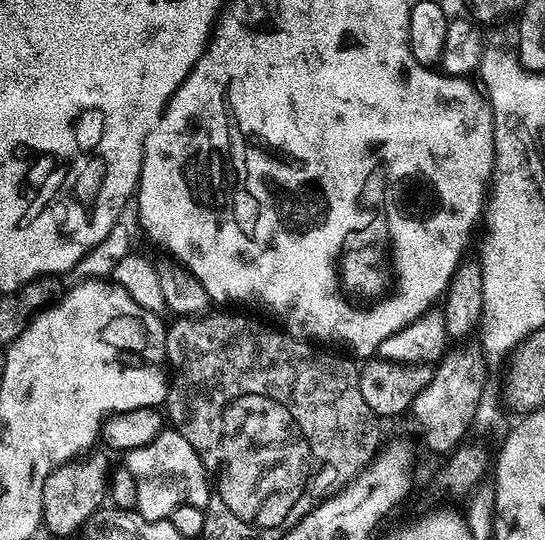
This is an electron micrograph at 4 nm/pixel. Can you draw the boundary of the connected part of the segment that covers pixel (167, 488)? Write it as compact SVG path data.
M162 430L151 442L135 450L124 453L125 468L133 479L133 488L137 491L136 511L143 519L164 520L172 517L176 508L189 503L193 508L204 509L211 495L210 481L205 481L207 469L199 454L183 438L183 434L172 430Z

